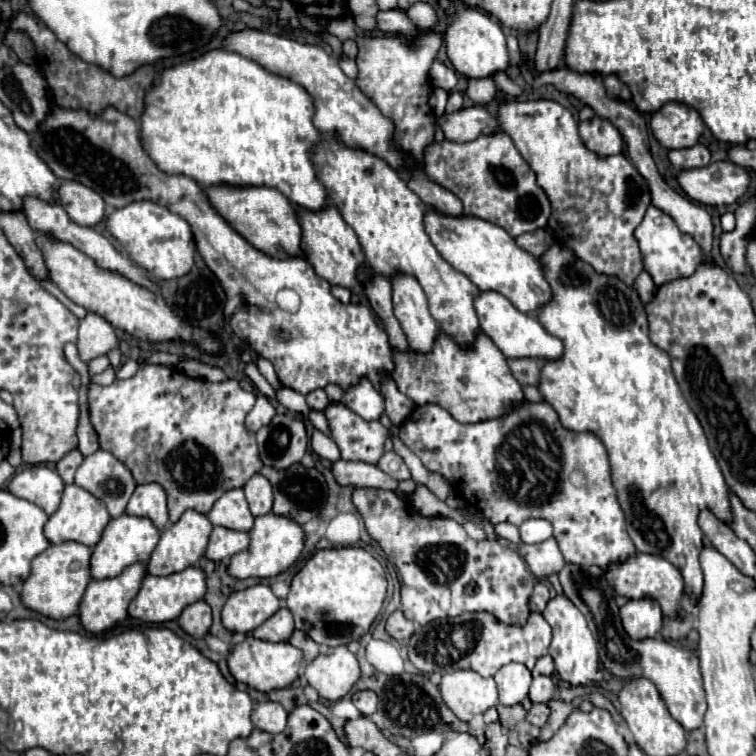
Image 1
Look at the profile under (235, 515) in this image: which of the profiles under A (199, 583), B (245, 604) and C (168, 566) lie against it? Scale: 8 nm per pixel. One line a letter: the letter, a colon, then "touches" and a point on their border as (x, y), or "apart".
A: apart
B: apart
C: touches (209, 520)

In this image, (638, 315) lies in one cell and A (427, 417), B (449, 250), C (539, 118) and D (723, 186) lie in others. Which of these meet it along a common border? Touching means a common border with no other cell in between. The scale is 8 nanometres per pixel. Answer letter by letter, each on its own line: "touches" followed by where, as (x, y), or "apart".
A: touches (608, 464)
B: touches (547, 283)
C: touches (590, 266)
D: apart

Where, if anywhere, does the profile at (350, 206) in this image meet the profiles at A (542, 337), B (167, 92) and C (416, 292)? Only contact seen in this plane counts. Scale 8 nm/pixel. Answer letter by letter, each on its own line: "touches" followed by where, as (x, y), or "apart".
A: touches (475, 310)
B: touches (315, 170)
C: touches (423, 293)

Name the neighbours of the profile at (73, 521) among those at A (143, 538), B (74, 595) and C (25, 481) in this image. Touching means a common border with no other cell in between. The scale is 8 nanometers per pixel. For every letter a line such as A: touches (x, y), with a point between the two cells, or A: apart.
A: touches (102, 533)
B: touches (73, 541)
C: touches (60, 501)

